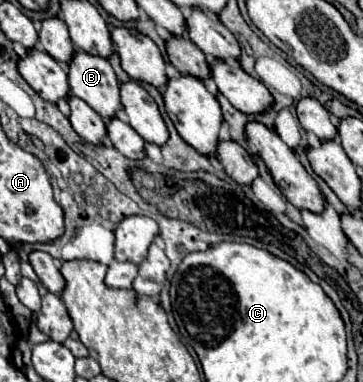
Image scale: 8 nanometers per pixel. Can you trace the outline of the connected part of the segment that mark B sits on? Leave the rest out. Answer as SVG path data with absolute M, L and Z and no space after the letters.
M75 51L71 61L69 61L69 89L73 95L81 97L87 105L91 105L103 119L115 117L115 111L121 107L119 101L119 85L117 85L117 77L115 71L111 67L111 63L105 57L99 55L89 55L85 51Z

